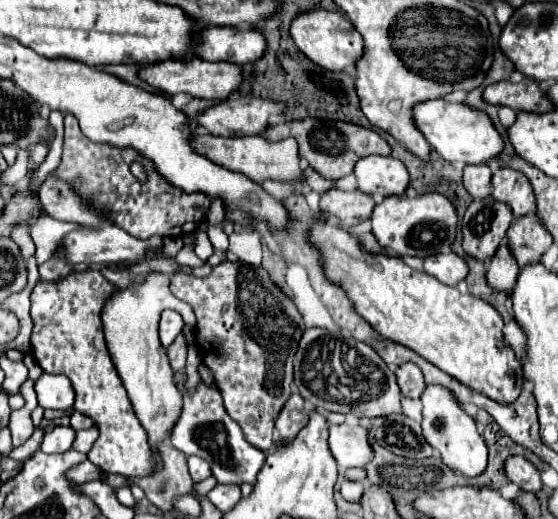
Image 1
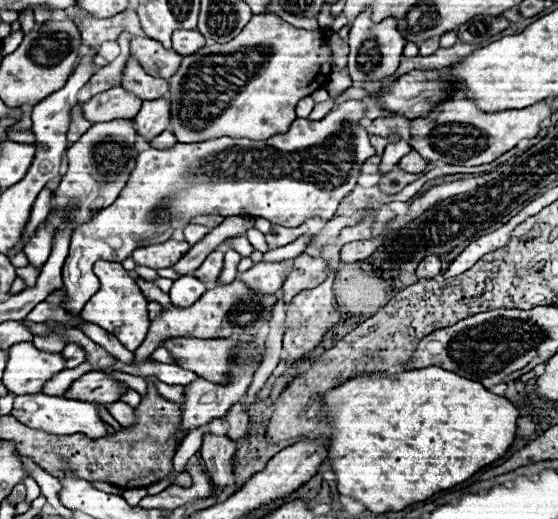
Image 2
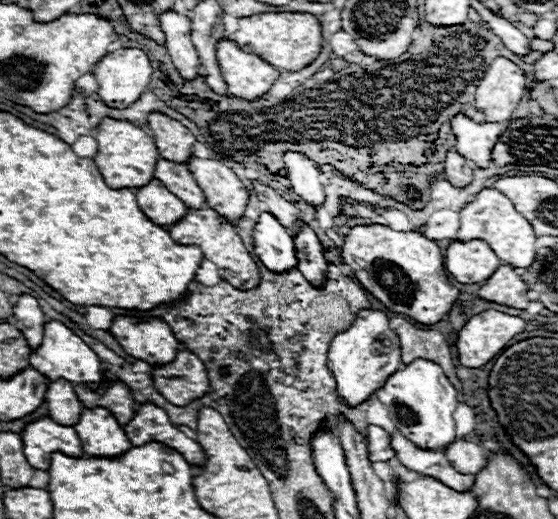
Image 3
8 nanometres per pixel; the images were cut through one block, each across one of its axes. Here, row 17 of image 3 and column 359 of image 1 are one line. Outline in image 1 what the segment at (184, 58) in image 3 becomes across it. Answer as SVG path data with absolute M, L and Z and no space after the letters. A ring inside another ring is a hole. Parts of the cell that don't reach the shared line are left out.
M392 156L362 158L356 162L354 174L358 178L358 188L366 194L378 192L382 196L400 196L406 192L406 186L410 182L406 166Z

